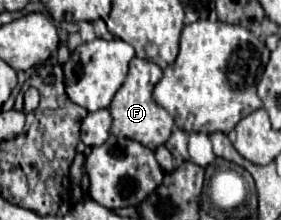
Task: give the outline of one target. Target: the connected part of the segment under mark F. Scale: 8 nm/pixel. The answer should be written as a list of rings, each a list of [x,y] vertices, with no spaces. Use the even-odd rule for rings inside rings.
[[[134,57],[130,61],[126,81],[116,91],[116,95],[108,107],[112,113],[112,133],[114,135],[130,137],[148,149],[156,149],[158,145],[168,141],[172,127],[174,127],[174,119],[170,117],[170,113],[164,107],[160,107],[152,99],[152,89],[160,81],[160,77],[162,77],[162,69],[156,63],[146,61],[146,59],[138,59],[138,57]]]

